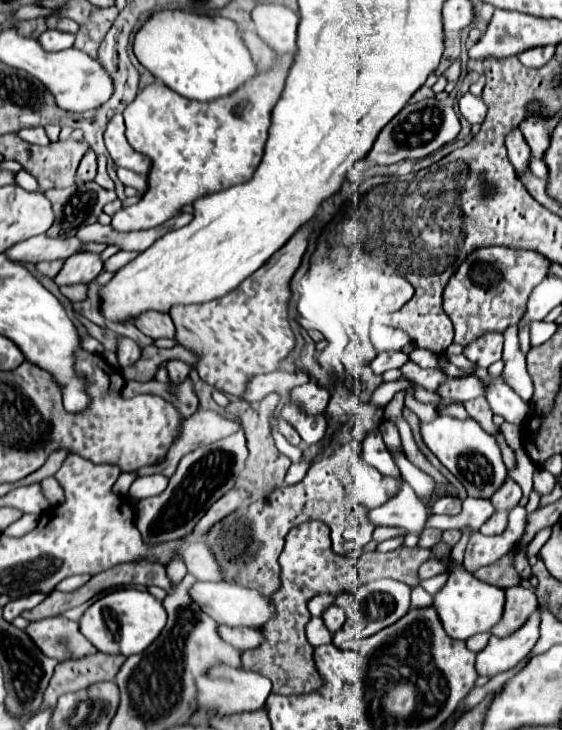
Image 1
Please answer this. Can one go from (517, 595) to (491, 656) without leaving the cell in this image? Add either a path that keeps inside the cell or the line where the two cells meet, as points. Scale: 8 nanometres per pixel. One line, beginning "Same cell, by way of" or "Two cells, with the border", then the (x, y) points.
Two cells, with the border (491, 635), (501, 638), (509, 637), (512, 633), (518, 632), (518, 629), (521, 629), (522, 625), (525, 625), (526, 621), (528, 621)

